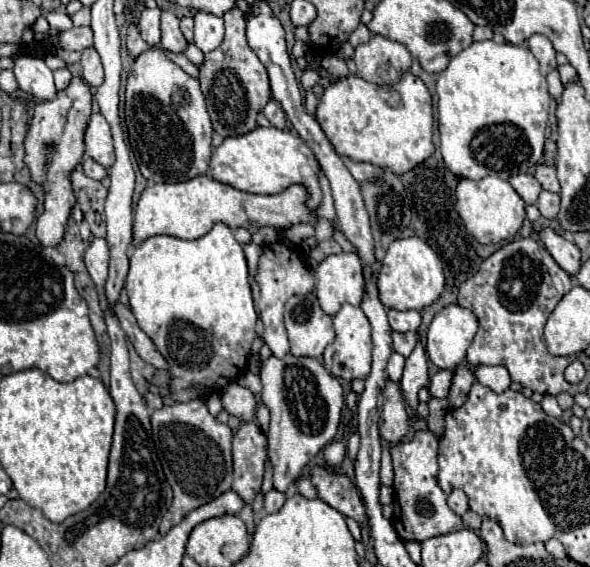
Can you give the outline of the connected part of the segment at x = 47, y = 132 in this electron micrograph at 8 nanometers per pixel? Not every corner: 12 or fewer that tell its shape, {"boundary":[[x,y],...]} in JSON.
{"boundary":[[83,78],[37,104],[25,138],[45,186],[43,246],[61,242],[83,160],[91,90]]}

